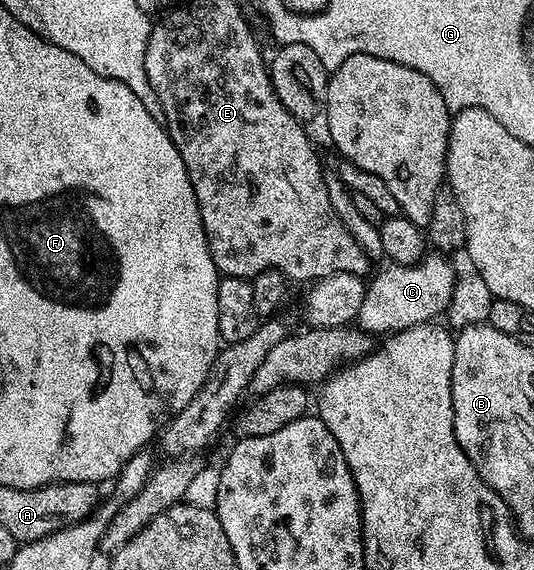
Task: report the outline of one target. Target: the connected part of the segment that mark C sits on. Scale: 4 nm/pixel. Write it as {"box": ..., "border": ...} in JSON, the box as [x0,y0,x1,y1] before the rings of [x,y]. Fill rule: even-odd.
{"box":[356,254,454,334],"border":[[[427,254],[417,264],[387,263],[385,267],[378,273],[375,271],[366,284],[364,302],[360,302],[356,321],[363,332],[389,334],[417,324],[429,324],[449,309],[454,289],[454,266],[445,255]]]}

